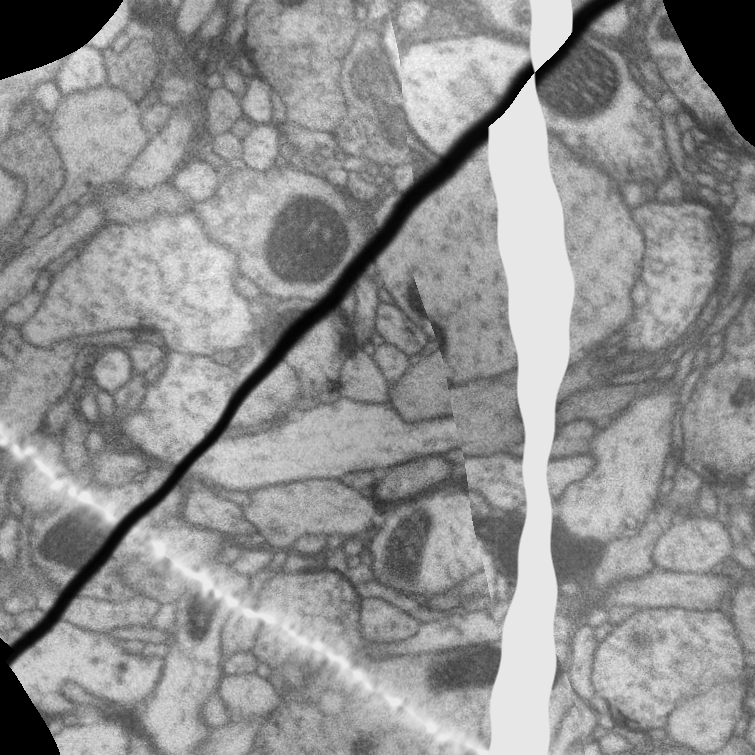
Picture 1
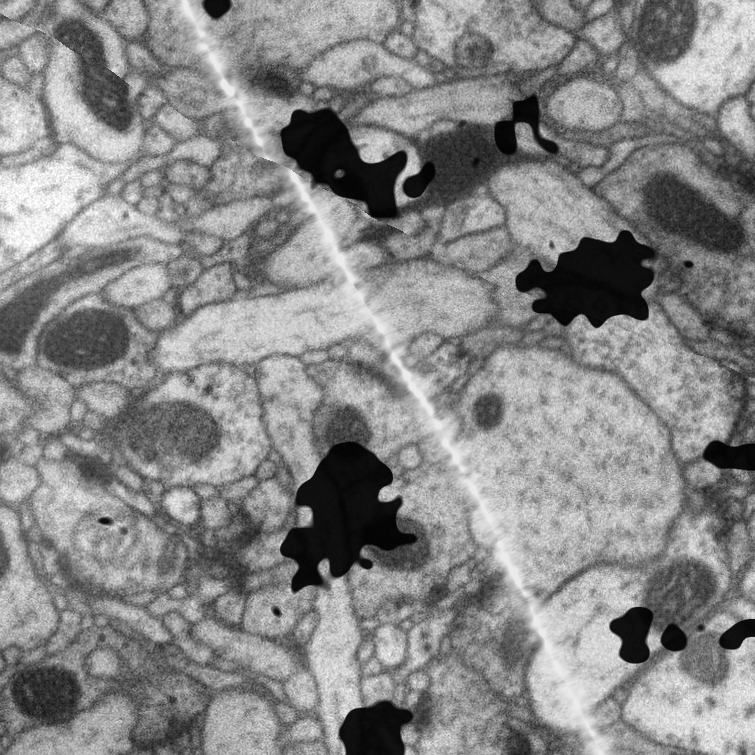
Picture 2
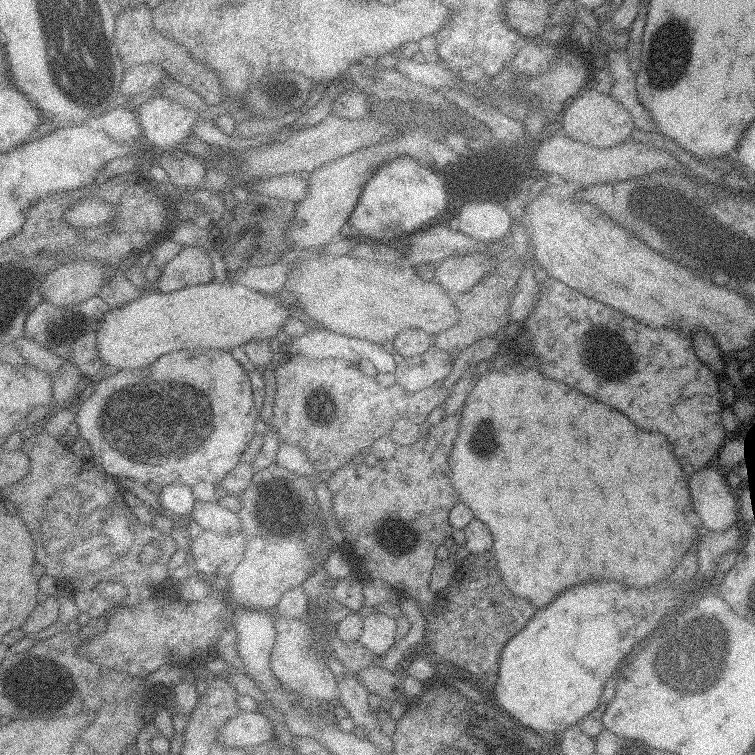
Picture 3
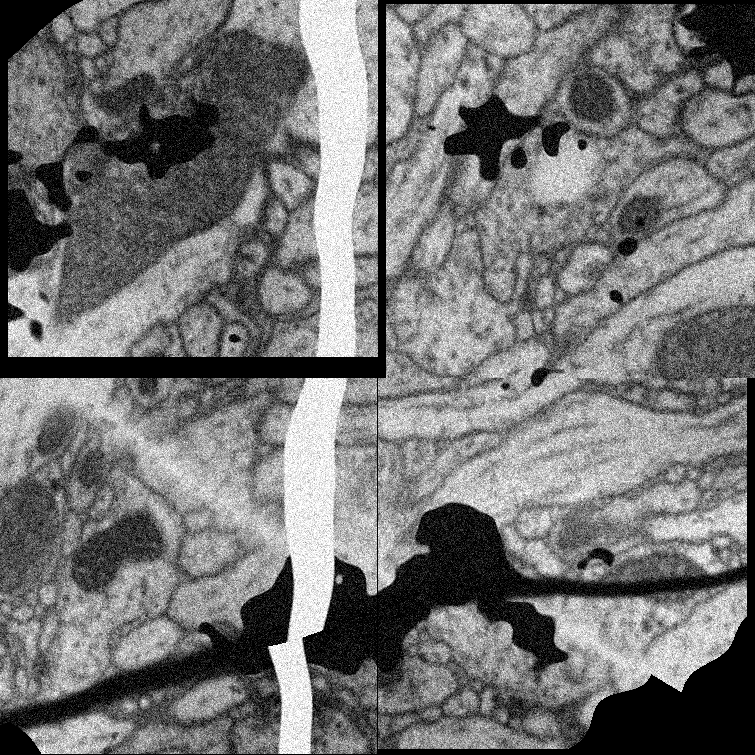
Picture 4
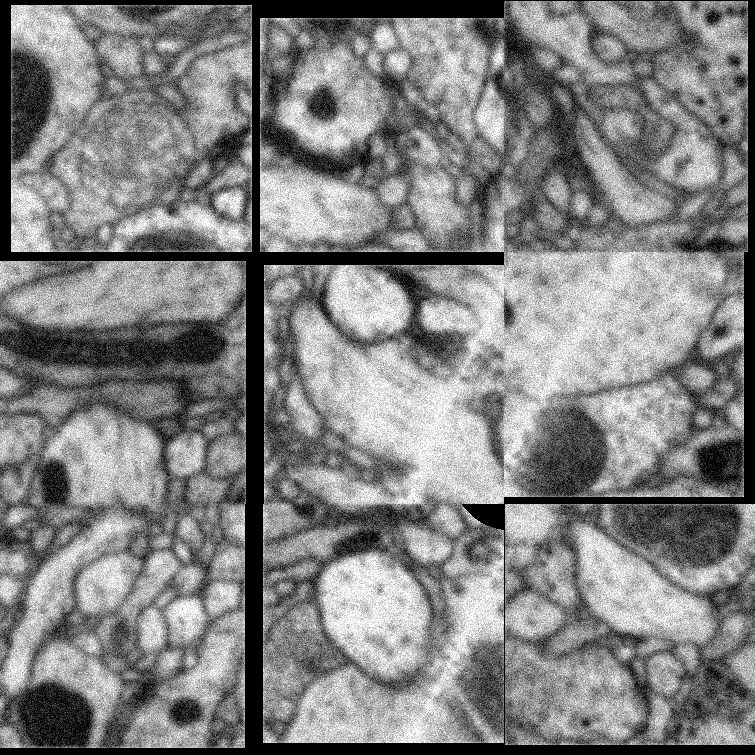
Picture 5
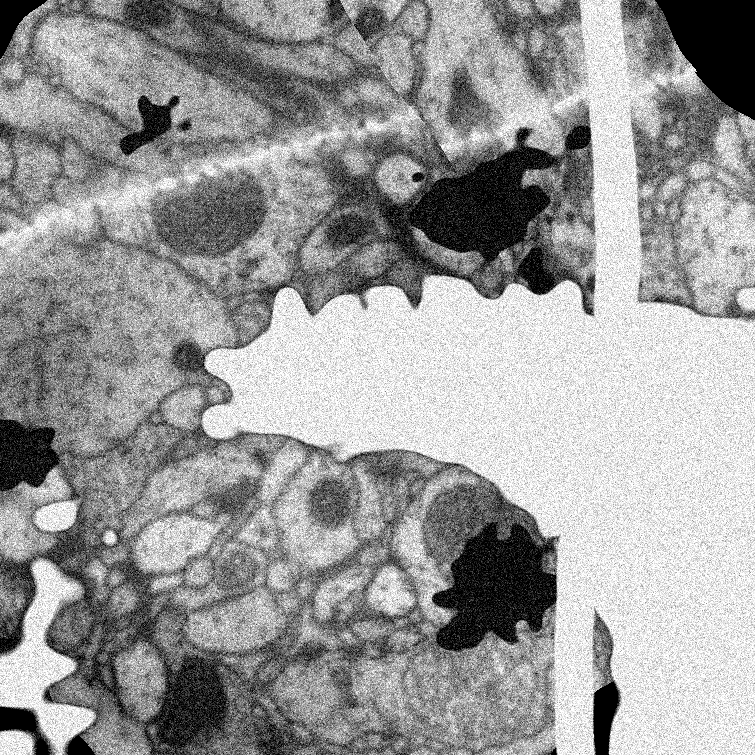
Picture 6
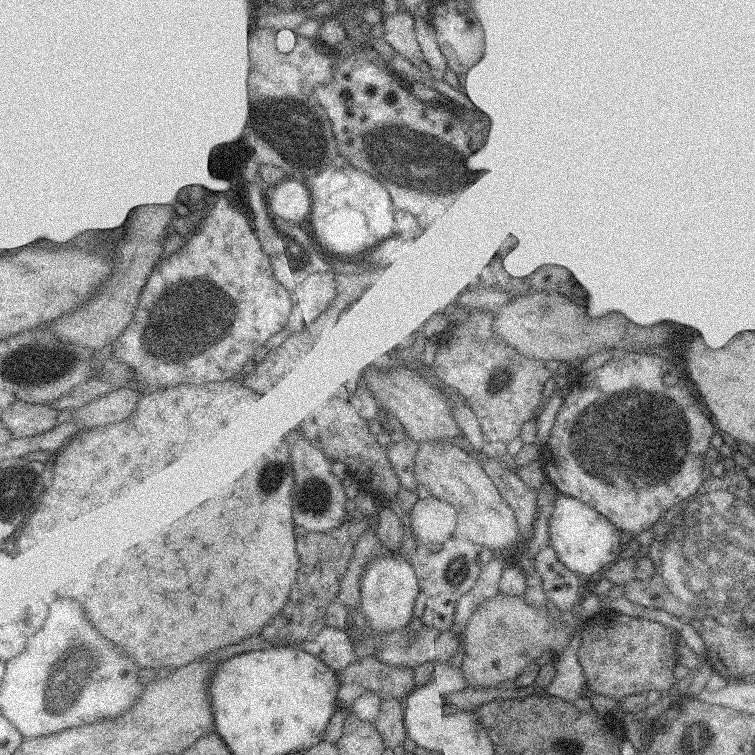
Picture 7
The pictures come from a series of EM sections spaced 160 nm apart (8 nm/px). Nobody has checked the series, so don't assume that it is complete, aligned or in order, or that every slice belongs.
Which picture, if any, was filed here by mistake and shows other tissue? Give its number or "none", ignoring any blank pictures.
4

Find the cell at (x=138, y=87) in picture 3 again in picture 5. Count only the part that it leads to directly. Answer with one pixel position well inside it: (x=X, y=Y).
(x=637, y=204)

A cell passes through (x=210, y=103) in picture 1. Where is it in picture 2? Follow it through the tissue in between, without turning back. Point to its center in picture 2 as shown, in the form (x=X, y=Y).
(x=379, y=692)

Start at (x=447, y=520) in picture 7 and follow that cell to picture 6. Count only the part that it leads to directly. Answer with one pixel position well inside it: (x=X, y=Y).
(x=280, y=465)

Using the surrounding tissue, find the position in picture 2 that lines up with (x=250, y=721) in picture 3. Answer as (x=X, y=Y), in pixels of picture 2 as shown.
(x=266, y=734)

